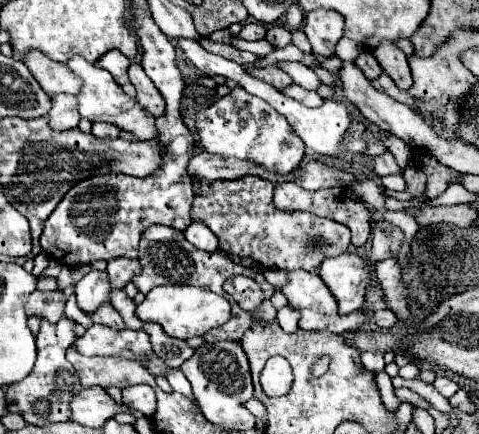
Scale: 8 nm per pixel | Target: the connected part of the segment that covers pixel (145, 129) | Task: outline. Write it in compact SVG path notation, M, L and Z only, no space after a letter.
M73 56L65 62L69 66L69 70L73 74L77 74L77 78L81 78L83 86L81 86L81 92L77 94L77 110L81 114L81 118L87 118L89 122L109 122L109 124L115 124L119 126L121 130L129 130L133 132L139 140L149 140L155 136L155 124L153 124L153 116L147 114L135 98L129 98L127 94L123 94L121 86L113 80L113 76L95 66L95 64L89 64L85 62L81 56Z

